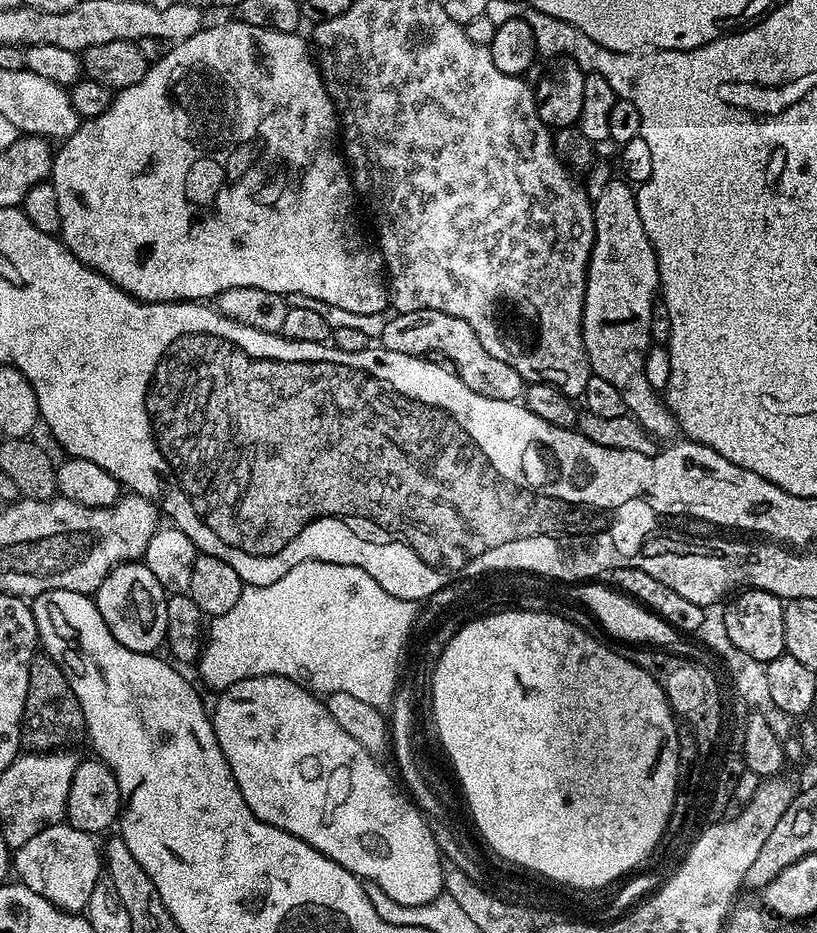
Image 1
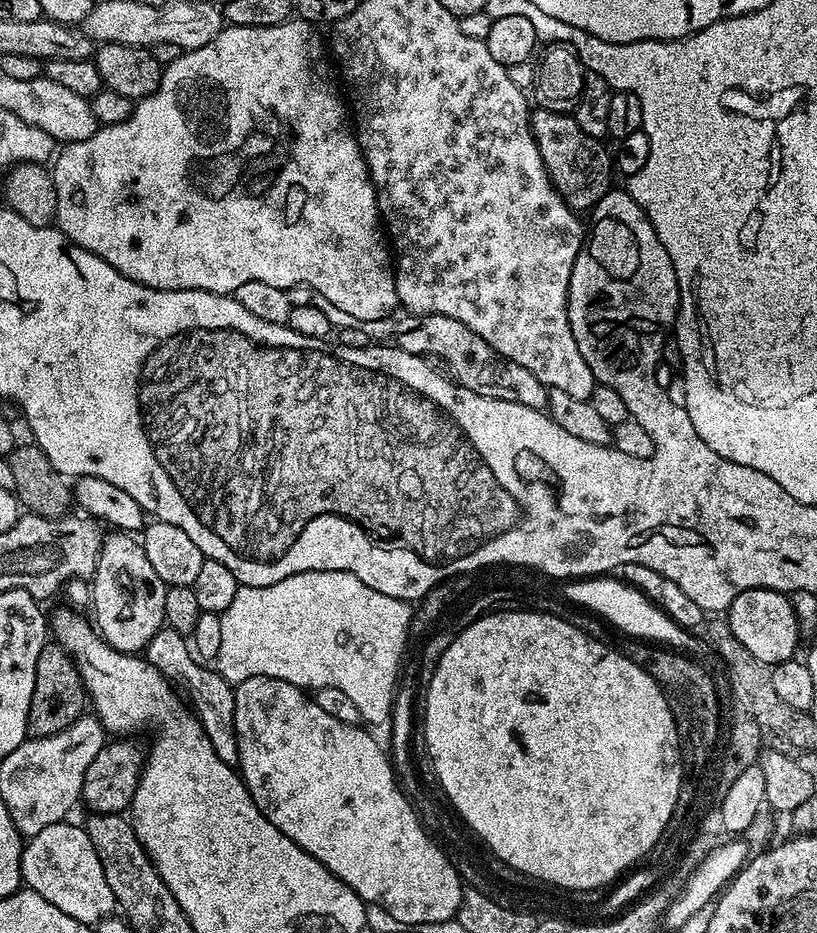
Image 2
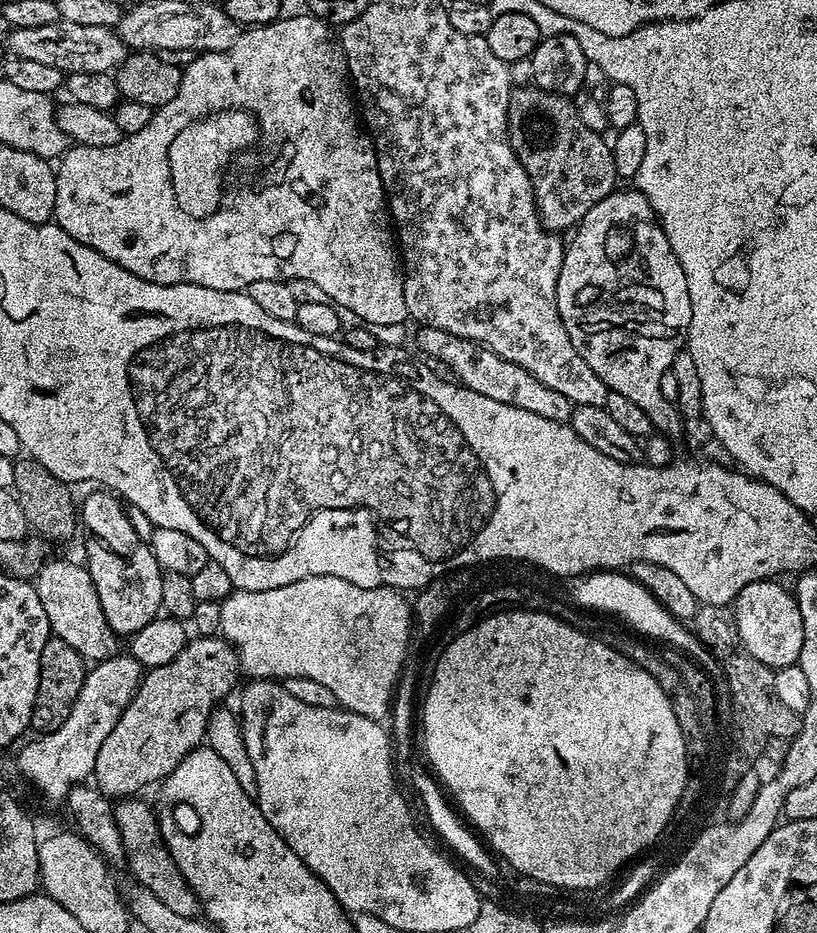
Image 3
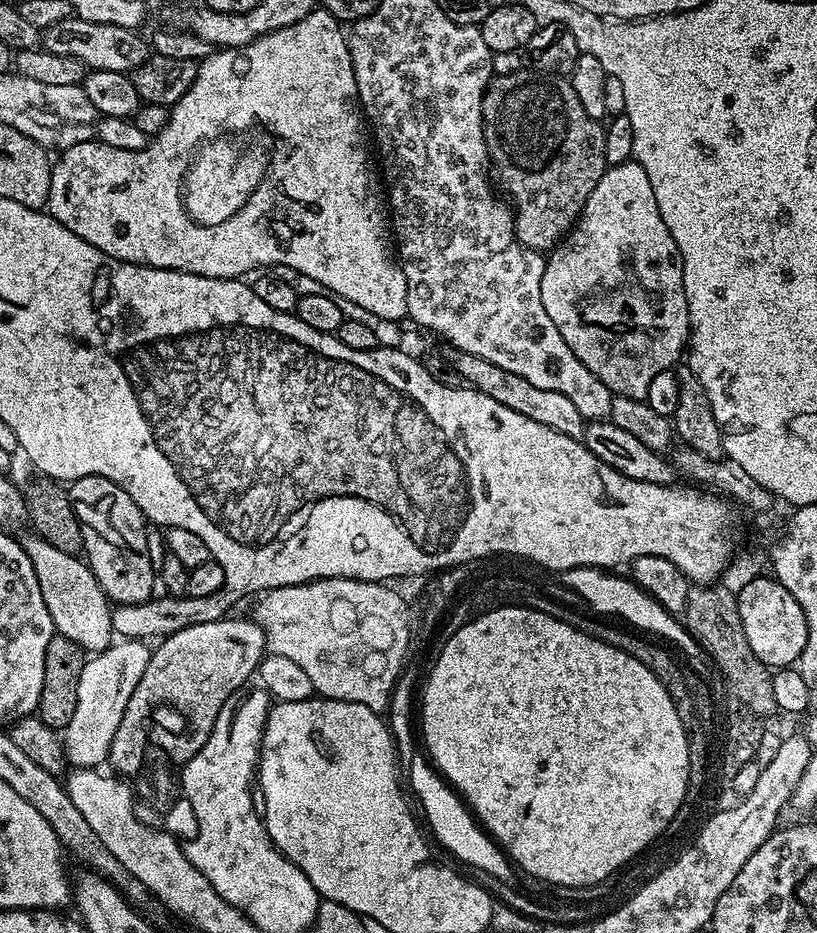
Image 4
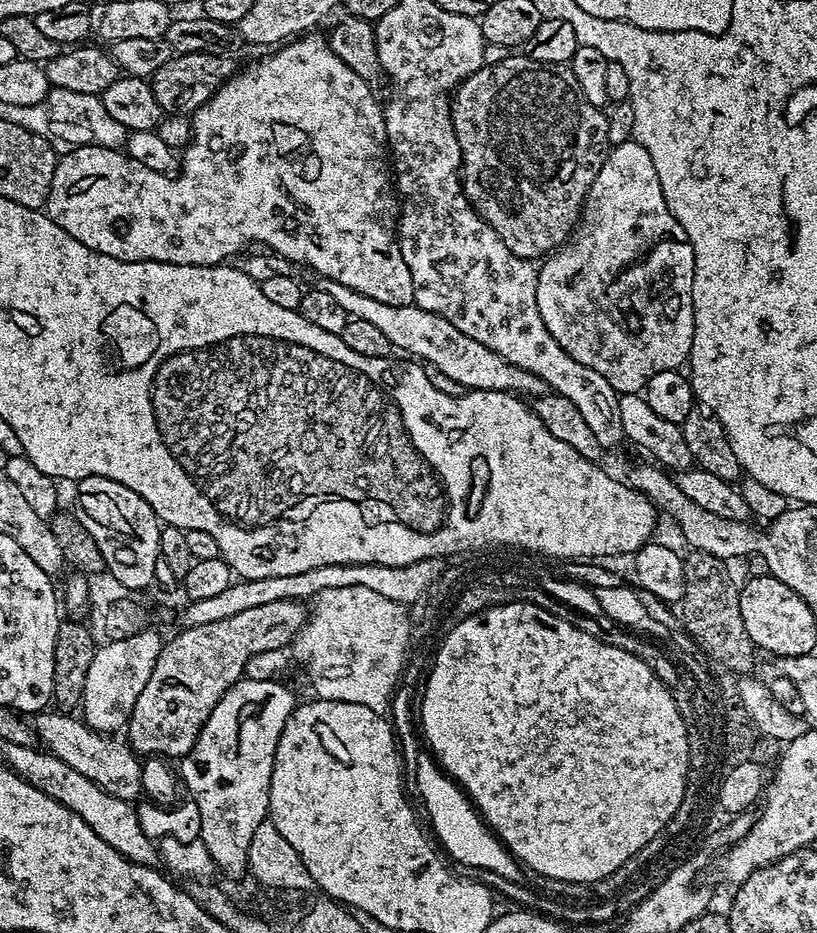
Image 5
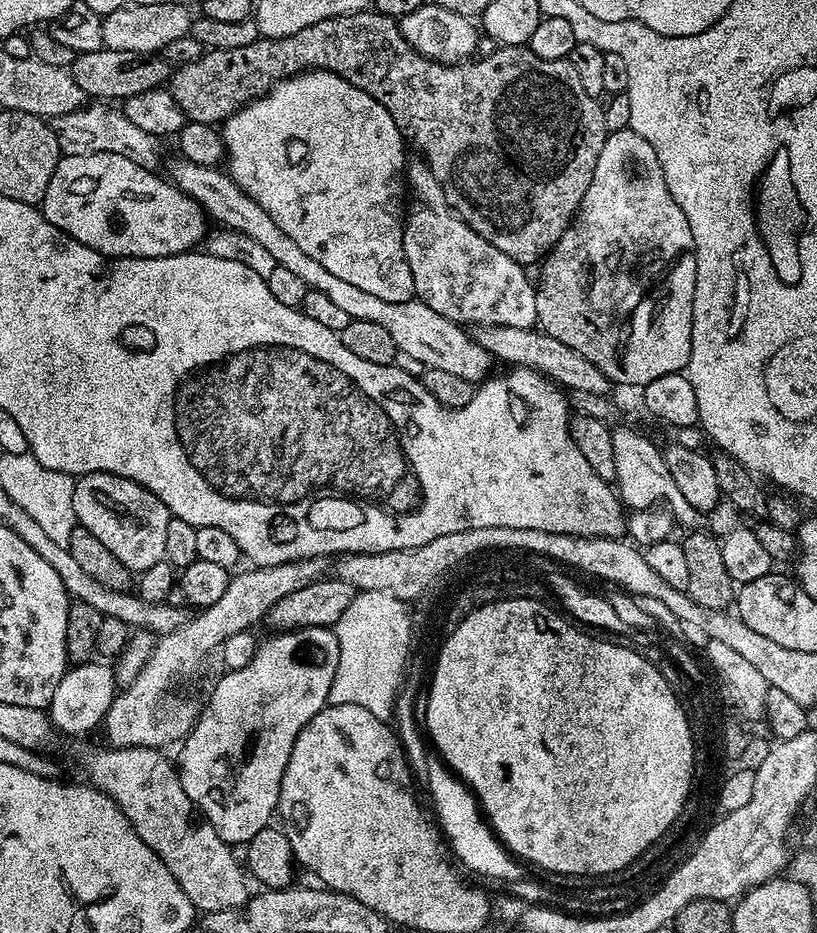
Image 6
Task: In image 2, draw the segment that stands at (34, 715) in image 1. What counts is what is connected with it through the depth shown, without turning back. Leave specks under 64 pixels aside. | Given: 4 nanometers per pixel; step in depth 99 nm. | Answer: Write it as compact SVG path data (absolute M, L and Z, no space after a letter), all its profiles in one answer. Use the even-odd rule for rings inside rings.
M49 642L42 646L42 654L38 654L38 666L34 666L34 694L30 698L30 714L28 715L28 736L42 737L56 735L60 731L66 731L72 723L86 712L86 693L84 679L78 674L76 664L68 651L55 642Z

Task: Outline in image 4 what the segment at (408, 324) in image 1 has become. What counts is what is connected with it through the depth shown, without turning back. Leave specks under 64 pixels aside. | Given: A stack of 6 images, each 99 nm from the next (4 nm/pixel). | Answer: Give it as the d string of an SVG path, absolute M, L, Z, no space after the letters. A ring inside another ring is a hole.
M456 352L454 358L454 365L467 387L478 389L494 398L494 402L502 402L502 406L510 406L510 410L534 422L542 422L542 426L550 426L550 430L558 430L558 434L583 441L586 421L566 394L558 394L558 390L542 390L542 386L534 386L526 382L526 378L518 378L518 374L510 374L510 370L502 370L502 366L494 366L494 362L486 362L486 358L478 358L474 354Z

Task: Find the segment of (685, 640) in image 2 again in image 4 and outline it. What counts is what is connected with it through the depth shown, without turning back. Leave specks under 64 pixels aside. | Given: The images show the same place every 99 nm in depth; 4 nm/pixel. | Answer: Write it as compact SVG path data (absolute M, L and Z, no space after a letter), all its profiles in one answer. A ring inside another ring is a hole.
M578 567L571 568L569 572L563 573L562 584L565 588L571 589L579 595L581 601L597 615L604 616L610 614L626 620L629 627L637 631L666 639L685 655L693 659L703 657L703 649L691 634L685 630L683 623L673 614L661 606L648 592L642 591L635 583L627 577L614 576L615 573L604 571L603 569Z

